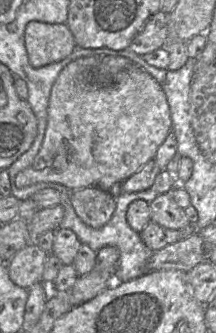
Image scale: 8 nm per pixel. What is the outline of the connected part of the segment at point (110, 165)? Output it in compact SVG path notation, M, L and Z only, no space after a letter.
M103 56L79 57L59 73L50 92L43 142L32 165L17 174L17 188L55 182L68 190L98 186L108 191L155 158L158 147L172 131L162 84L133 65L120 71L110 85L96 85L90 82L91 70Z

